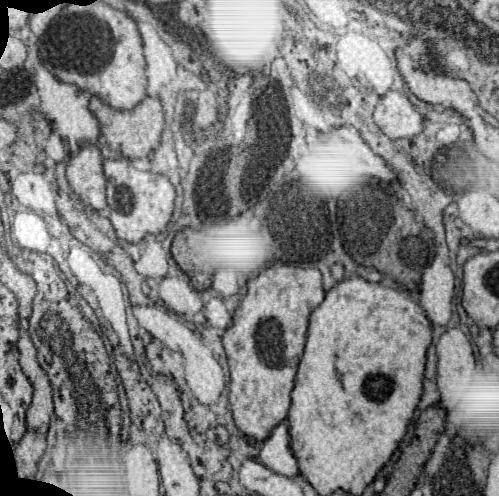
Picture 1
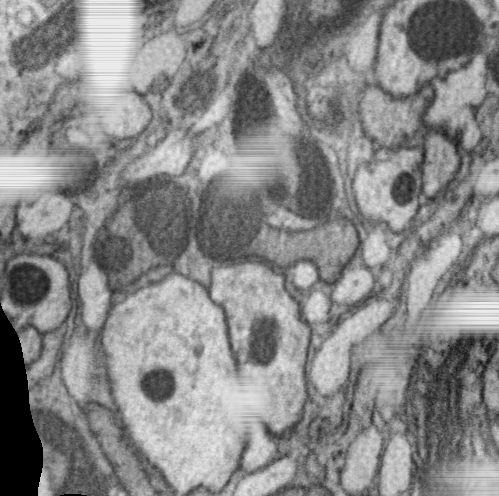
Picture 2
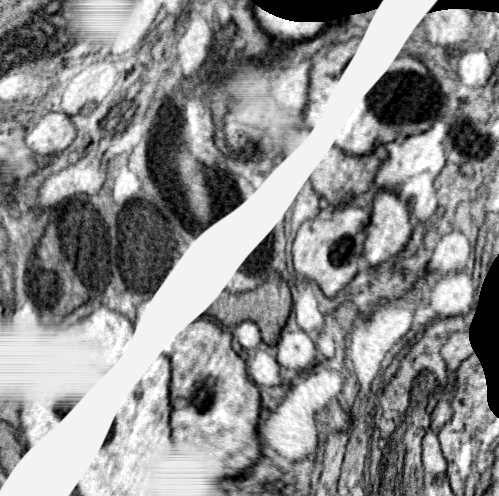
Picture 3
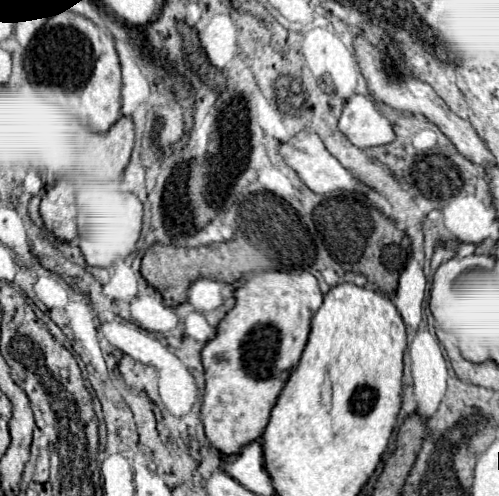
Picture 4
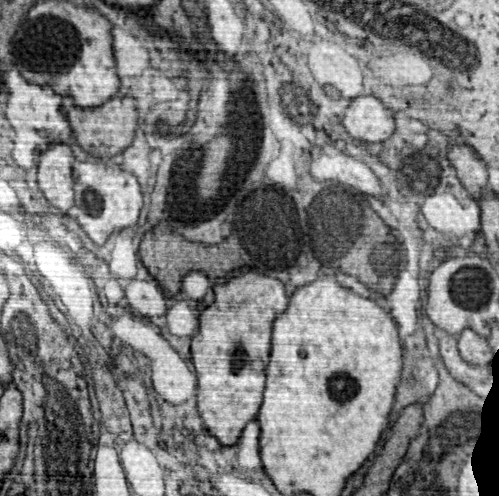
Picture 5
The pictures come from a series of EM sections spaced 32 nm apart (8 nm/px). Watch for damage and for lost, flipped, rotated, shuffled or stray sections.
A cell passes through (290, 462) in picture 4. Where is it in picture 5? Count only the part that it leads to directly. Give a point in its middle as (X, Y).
(334, 374)

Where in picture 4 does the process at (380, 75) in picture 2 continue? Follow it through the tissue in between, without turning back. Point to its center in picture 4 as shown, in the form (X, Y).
(72, 60)

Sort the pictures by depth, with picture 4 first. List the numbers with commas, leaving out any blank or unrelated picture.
4, 1, 2, 3, 5

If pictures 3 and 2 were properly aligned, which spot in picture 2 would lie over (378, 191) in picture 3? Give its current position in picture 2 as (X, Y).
(426, 129)

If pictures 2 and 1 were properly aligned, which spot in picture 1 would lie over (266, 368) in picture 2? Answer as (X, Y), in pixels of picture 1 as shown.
(269, 373)

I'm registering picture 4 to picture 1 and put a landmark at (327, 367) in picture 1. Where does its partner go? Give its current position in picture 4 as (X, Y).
(319, 379)

